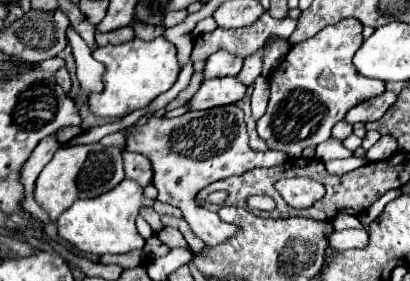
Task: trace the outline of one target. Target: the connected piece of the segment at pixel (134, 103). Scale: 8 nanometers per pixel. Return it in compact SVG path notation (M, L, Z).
M162 36L150 42L134 38L134 42L126 42L120 46L104 46L94 50L92 54L96 60L108 66L104 74L104 90L100 94L92 94L92 98L88 100L90 112L98 118L122 120L134 110L146 108L156 96L164 94L176 82L176 76L180 72L176 60L176 46Z

